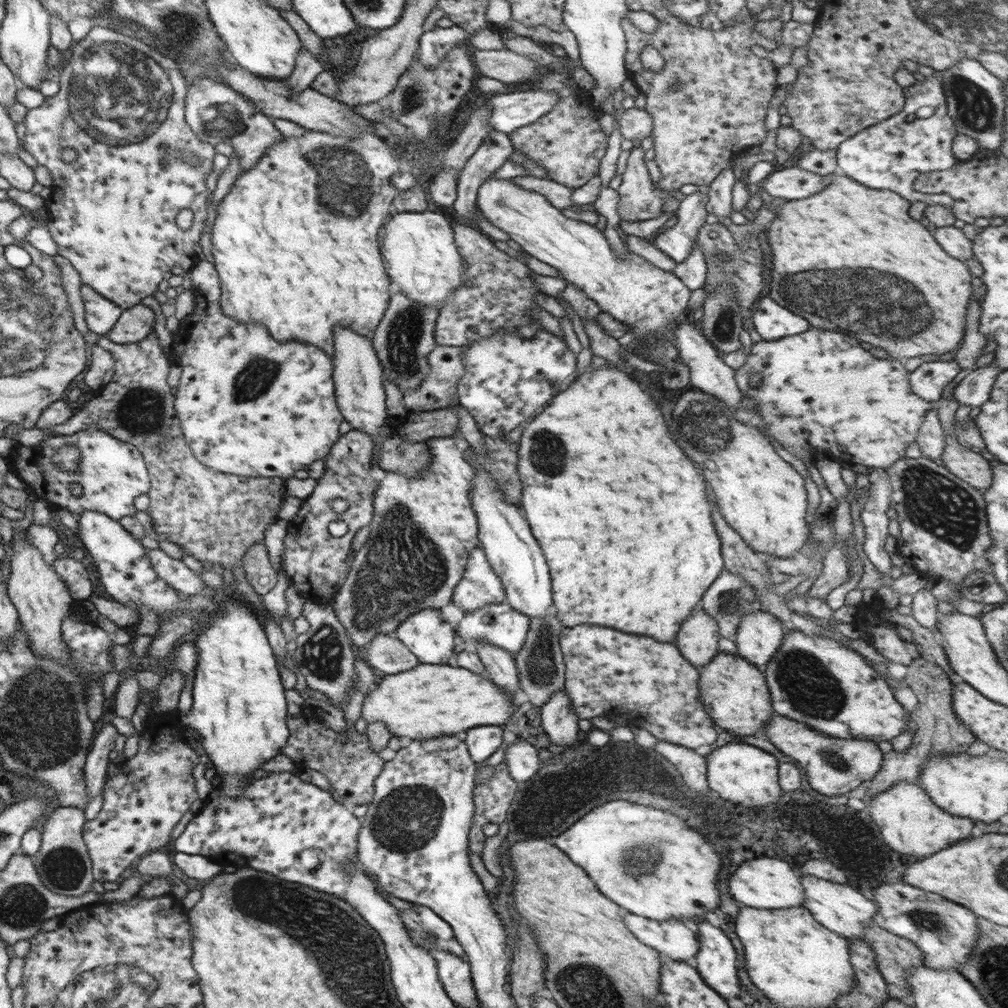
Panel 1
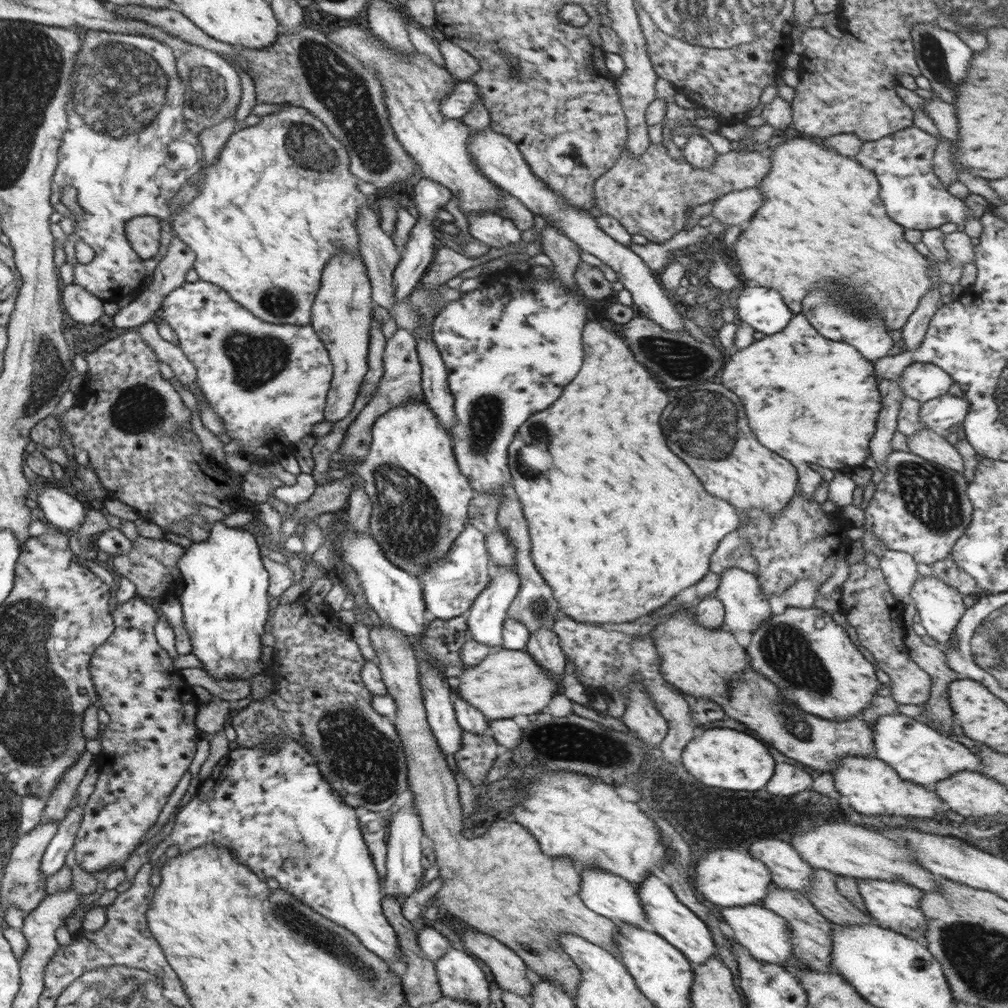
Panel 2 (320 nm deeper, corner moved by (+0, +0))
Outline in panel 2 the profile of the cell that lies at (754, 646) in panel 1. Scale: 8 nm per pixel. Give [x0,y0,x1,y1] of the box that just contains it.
[716,568,772,633]

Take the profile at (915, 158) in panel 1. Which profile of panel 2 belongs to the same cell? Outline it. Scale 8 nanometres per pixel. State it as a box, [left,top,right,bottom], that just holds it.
[853,125,972,231]

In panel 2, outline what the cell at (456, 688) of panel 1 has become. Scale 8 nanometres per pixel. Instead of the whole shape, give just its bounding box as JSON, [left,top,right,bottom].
[445,648,561,722]

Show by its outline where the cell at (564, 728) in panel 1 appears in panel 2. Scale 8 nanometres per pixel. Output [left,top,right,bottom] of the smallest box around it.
[526,627,567,694]

